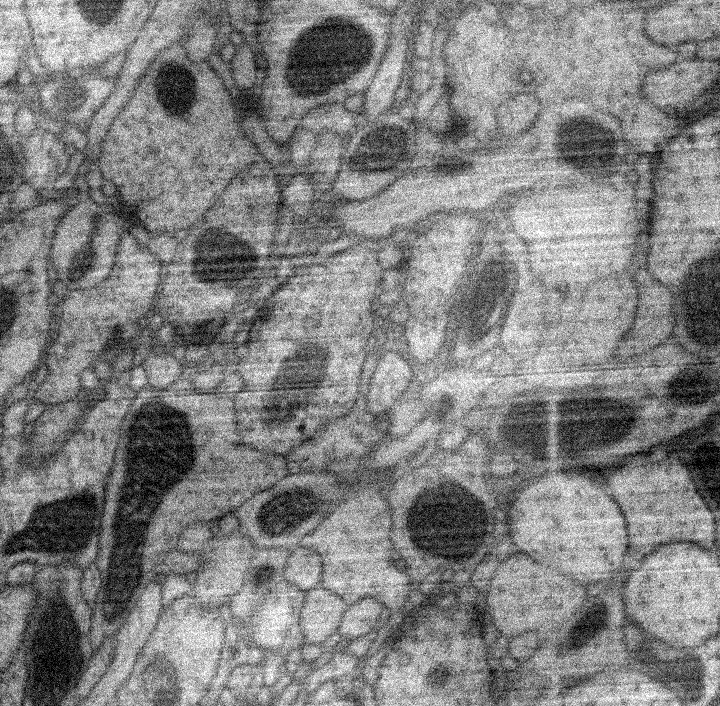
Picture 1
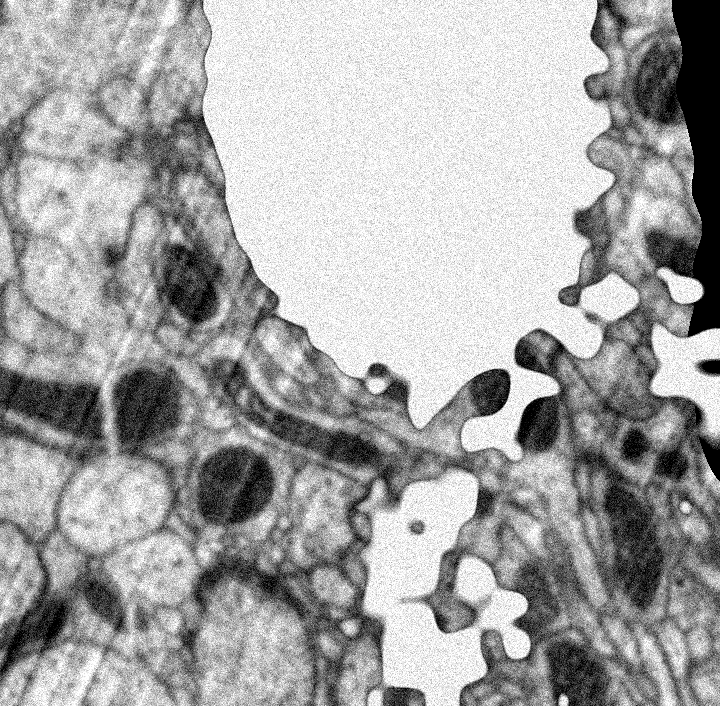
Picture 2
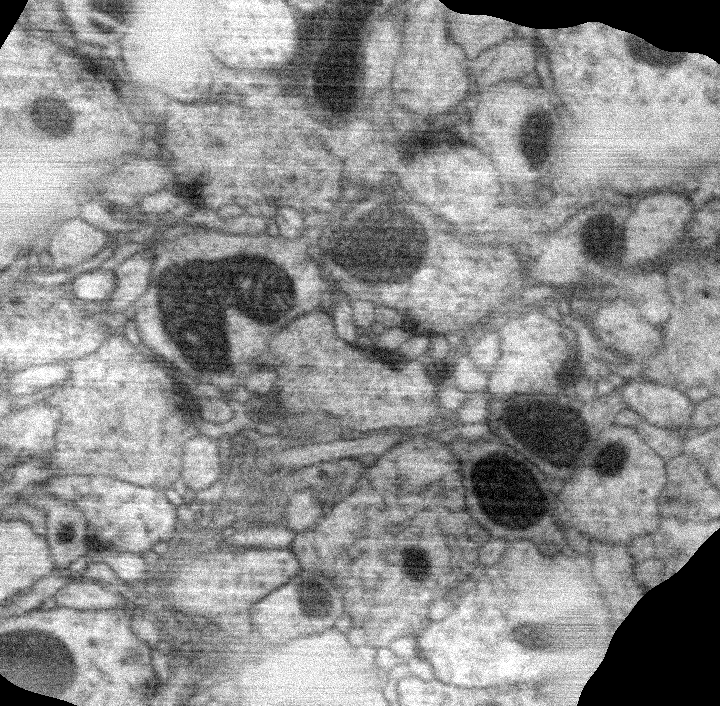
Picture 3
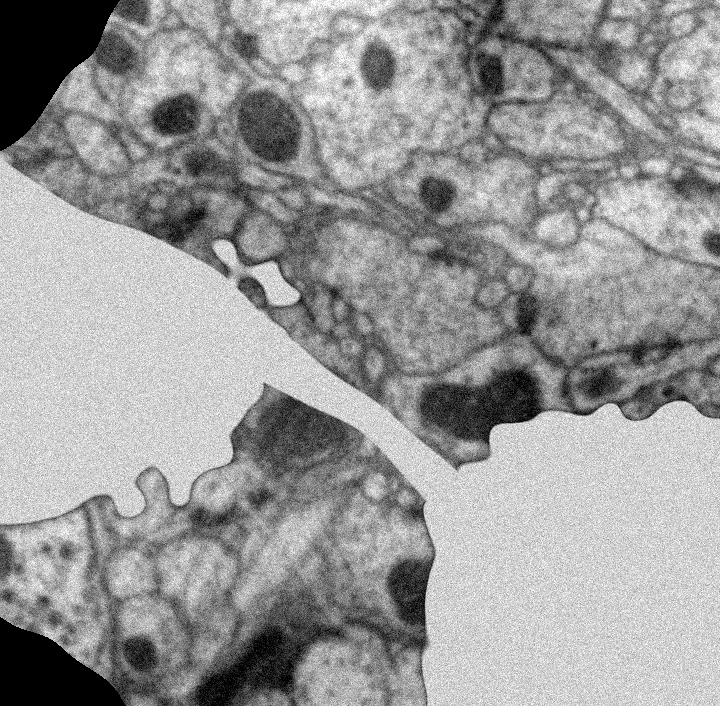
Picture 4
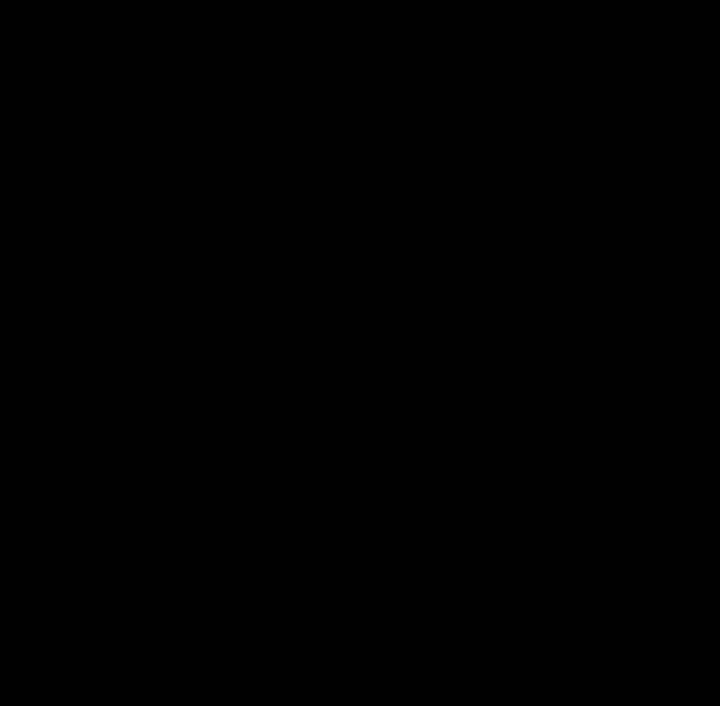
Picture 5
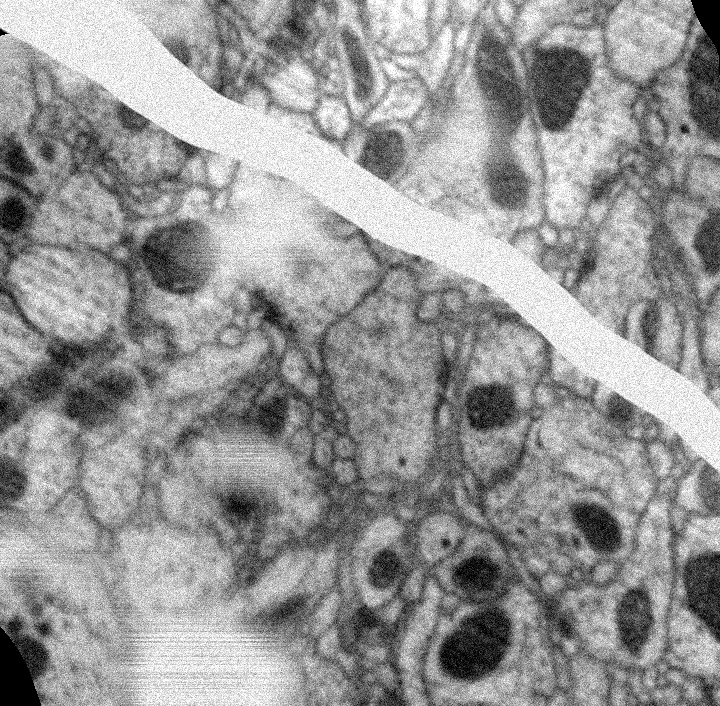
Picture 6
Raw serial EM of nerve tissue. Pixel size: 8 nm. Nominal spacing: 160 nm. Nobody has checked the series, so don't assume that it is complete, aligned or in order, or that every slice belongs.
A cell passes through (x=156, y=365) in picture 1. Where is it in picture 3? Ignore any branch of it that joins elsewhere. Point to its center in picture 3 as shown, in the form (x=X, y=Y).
(x=199, y=467)

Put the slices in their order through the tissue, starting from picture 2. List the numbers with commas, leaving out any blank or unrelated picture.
2, 1, 6, 4, 3

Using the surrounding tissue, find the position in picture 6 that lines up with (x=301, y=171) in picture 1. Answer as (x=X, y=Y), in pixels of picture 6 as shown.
(x=467, y=513)

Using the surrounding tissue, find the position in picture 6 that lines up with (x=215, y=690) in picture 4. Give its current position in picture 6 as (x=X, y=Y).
(x=0, y=408)

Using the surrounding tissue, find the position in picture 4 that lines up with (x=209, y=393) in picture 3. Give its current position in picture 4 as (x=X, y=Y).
(x=521, y=312)

